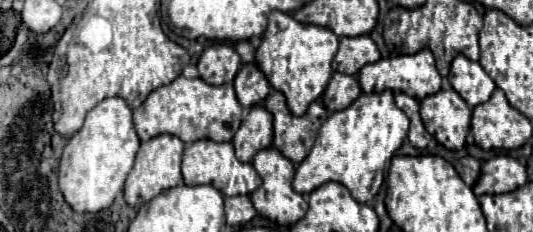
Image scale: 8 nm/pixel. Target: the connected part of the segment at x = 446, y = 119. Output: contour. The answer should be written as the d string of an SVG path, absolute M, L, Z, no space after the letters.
M453 88L423 98L421 118L427 132L445 148L461 150L465 146L471 126L471 108Z

